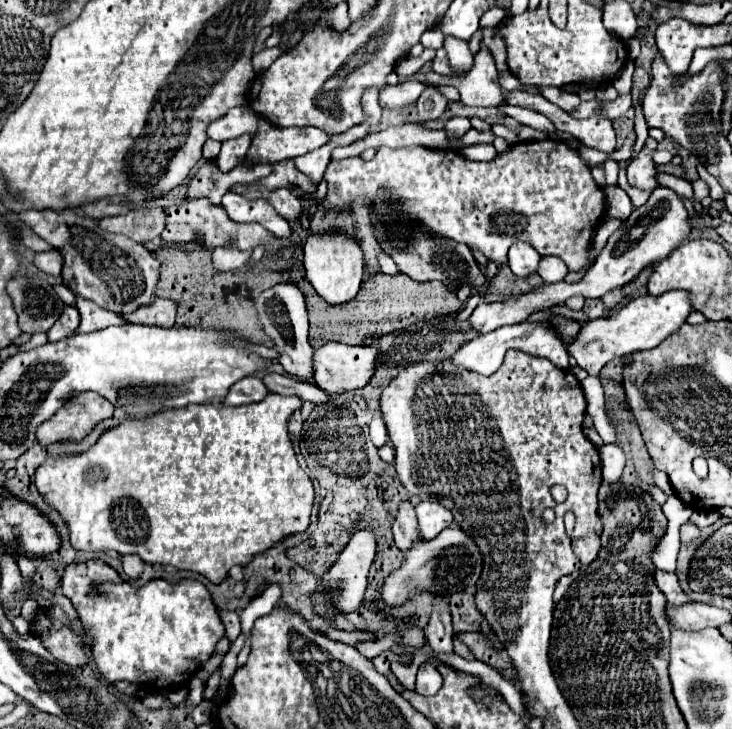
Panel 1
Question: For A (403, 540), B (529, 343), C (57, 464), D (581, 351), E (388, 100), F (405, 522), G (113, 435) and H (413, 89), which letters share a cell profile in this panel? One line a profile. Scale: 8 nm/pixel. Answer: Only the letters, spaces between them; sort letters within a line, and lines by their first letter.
A F
B
C G
D
E H

